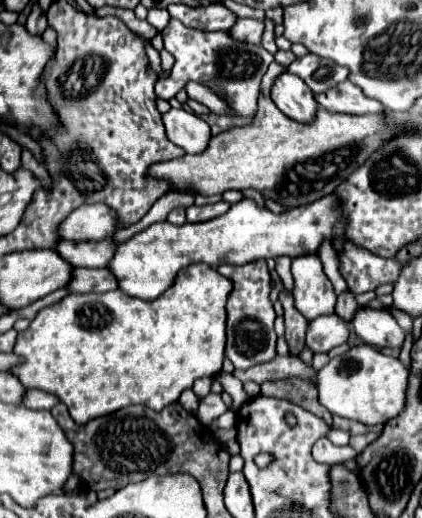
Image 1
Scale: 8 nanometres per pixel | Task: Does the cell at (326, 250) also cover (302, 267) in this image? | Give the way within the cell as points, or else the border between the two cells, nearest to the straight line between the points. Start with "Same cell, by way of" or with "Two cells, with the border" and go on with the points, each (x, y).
Two cells, with the border (317, 253), (321, 259), (323, 270), (330, 278), (337, 295)

